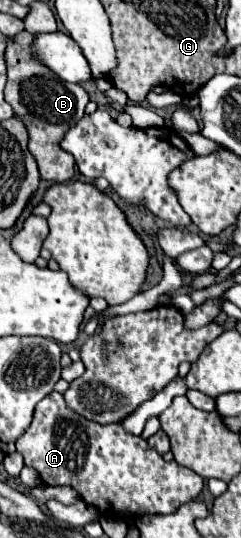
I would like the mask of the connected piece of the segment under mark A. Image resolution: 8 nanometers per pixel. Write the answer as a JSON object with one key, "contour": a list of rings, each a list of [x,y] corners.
{"contour":[[[53,391],[43,397],[35,407],[35,417],[31,427],[17,439],[17,451],[23,455],[27,467],[33,467],[43,483],[47,485],[67,485],[79,493],[79,497],[93,505],[105,517],[141,517],[141,515],[169,515],[181,505],[197,499],[205,481],[191,469],[179,465],[177,461],[165,461],[155,449],[151,449],[141,437],[127,433],[119,423],[99,425],[89,421],[71,409],[67,409],[63,395]]]}

